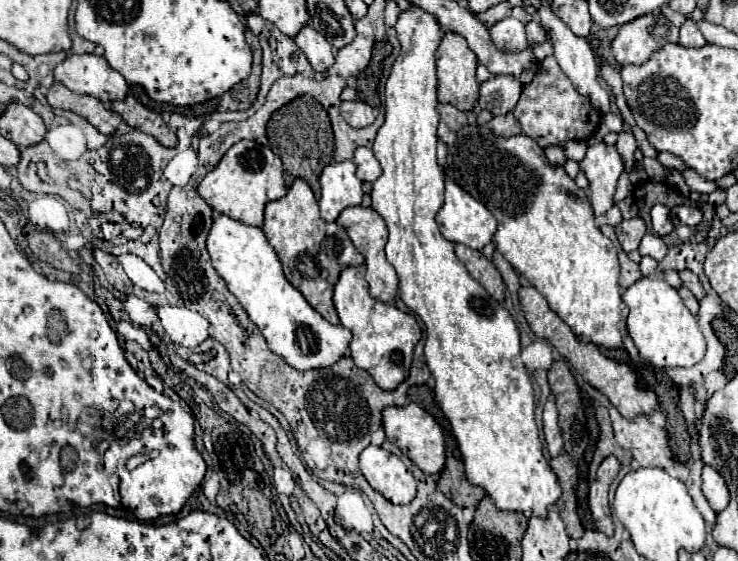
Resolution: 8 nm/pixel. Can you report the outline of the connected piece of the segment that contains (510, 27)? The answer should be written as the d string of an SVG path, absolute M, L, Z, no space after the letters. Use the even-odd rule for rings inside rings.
M511 16L489 26L489 34L493 44L503 52L521 52L529 46L525 38L525 26Z

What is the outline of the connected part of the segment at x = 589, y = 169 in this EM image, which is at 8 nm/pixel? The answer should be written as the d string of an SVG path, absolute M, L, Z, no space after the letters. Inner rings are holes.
M601 142L587 148L585 158L581 160L581 170L589 180L589 198L595 216L603 216L613 206L613 194L619 174L623 172L623 160L615 146Z

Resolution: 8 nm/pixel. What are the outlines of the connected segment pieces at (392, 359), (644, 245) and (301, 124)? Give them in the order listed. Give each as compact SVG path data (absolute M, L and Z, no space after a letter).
M365 266L345 268L335 284L333 304L339 312L341 324L353 334L349 350L357 368L367 370L383 390L395 390L409 376L411 356L415 344L421 338L421 328L413 314L401 312L393 304L371 298L369 286L363 276Z
M645 234L643 240L641 240L641 244L639 244L639 252L641 252L641 256L651 256L657 262L661 262L665 258L665 254L669 252L669 246L663 242L661 236L657 236L657 234Z
M311 96L293 98L289 104L273 112L267 124L267 138L273 152L277 152L277 156L281 156L283 160L285 184L291 186L295 178L303 178L311 186L315 196L319 198L321 196L319 174L327 164L333 162L333 152L335 152L333 130L331 130L331 122L325 108Z

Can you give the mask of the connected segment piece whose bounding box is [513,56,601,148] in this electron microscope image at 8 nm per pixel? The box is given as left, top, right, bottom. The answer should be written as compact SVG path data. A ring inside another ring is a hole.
M555 56L545 58L541 64L545 70L535 74L533 82L523 88L521 98L513 110L515 118L519 120L519 124L523 128L523 134L533 138L541 148L545 148L549 144L559 146L565 140L587 140L591 136L591 132L599 126L601 114L597 110L593 110L589 106L587 98L583 98L575 90L571 80L561 72Z

